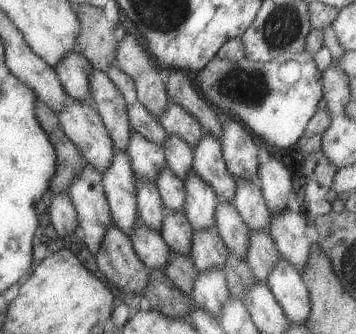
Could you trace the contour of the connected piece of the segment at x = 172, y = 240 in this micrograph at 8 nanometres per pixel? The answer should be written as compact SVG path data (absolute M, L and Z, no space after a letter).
M166 211L159 234L170 251L188 255L193 229L182 211Z

